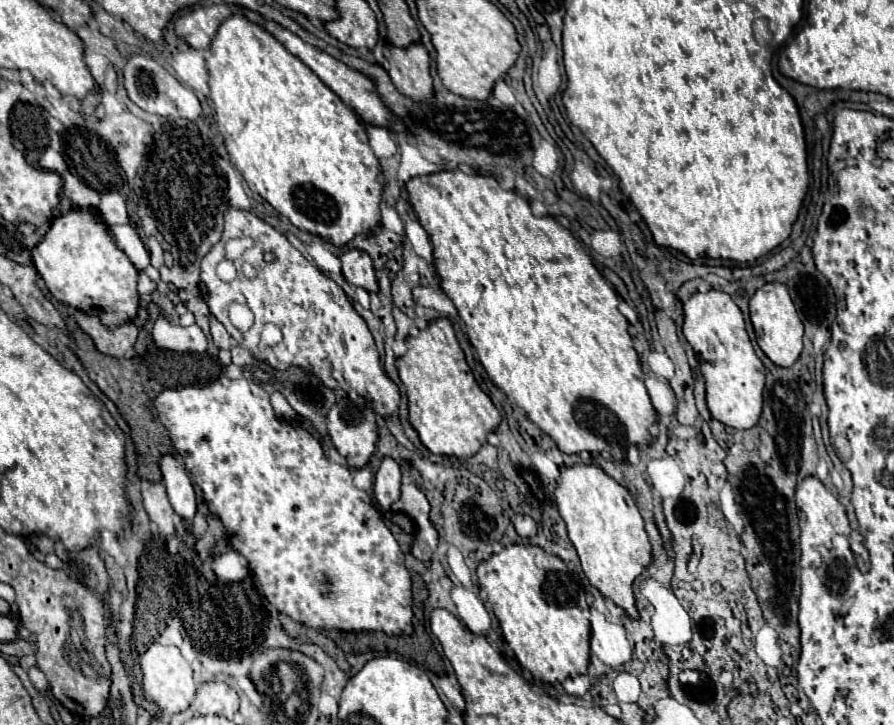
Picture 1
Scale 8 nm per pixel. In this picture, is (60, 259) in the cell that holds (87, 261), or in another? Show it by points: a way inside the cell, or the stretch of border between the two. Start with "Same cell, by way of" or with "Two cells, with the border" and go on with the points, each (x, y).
Same cell, by way of (73, 268)

